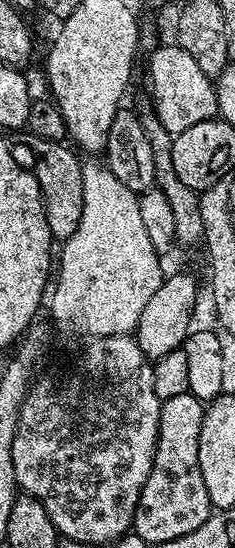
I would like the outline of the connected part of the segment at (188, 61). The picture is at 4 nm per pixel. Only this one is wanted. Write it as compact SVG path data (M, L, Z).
M159 45L149 55L150 64L146 67L146 75L150 78L148 95L158 120L170 135L184 133L184 129L192 129L192 125L200 125L200 121L208 121L219 114L215 80L206 76L204 69L196 65L196 60L183 47Z

